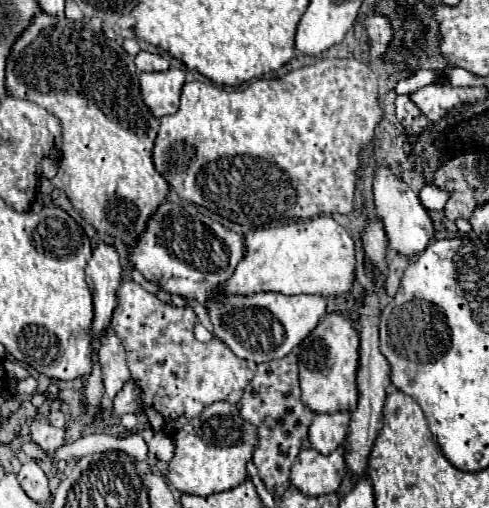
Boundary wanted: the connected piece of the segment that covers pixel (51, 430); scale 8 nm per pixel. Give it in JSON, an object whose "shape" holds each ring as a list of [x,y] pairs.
{"shape":[[[33,421],[33,425],[31,425],[31,439],[47,453],[53,453],[57,447],[61,447],[63,437],[65,437],[65,431],[57,429],[53,425],[47,425],[41,421]]]}

